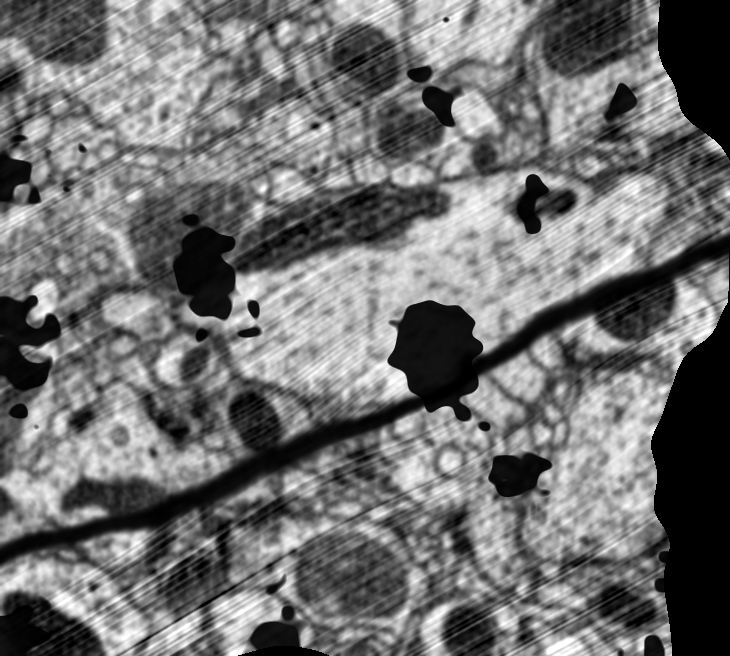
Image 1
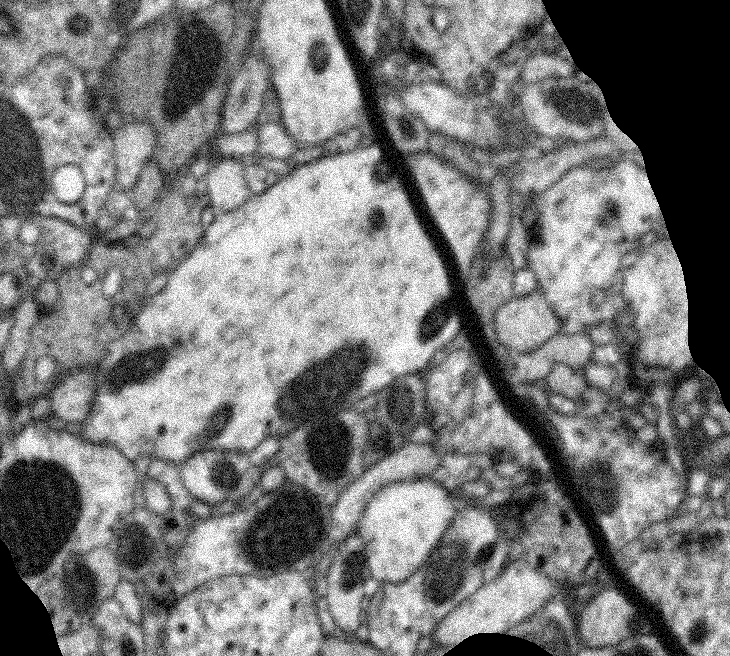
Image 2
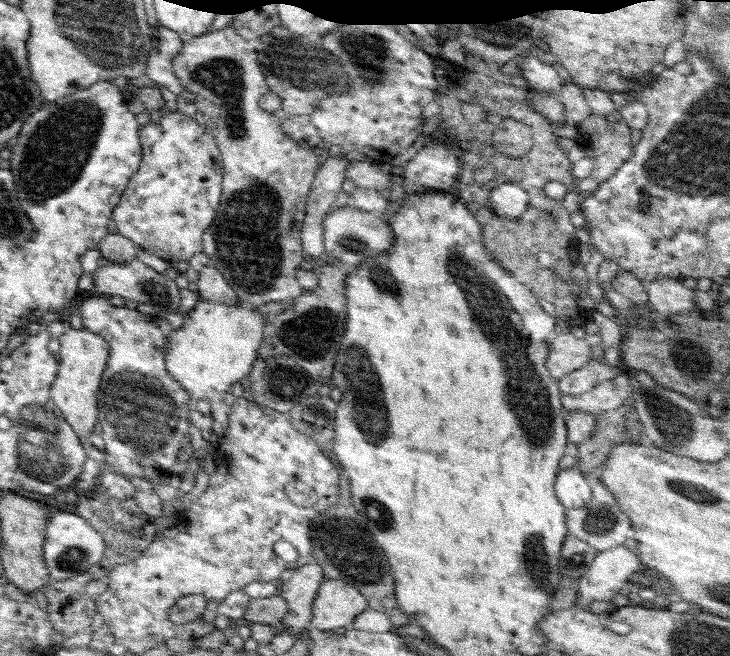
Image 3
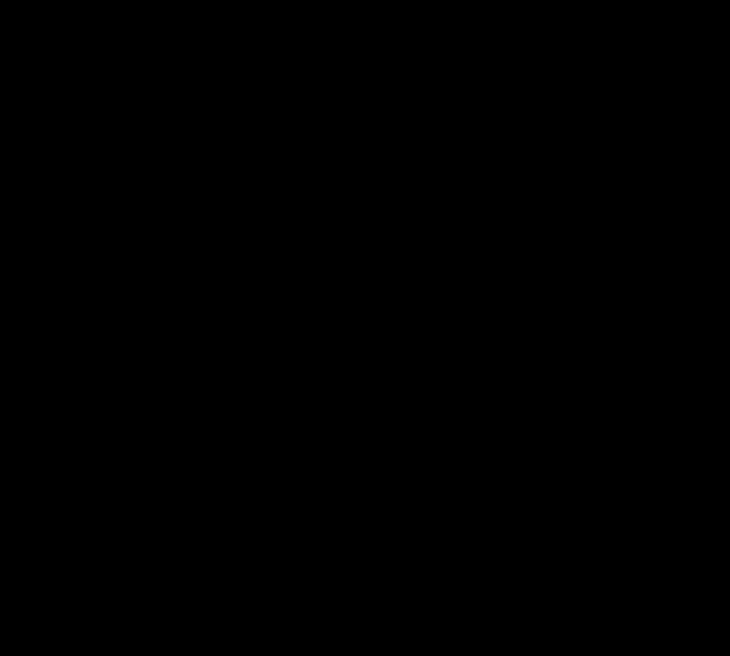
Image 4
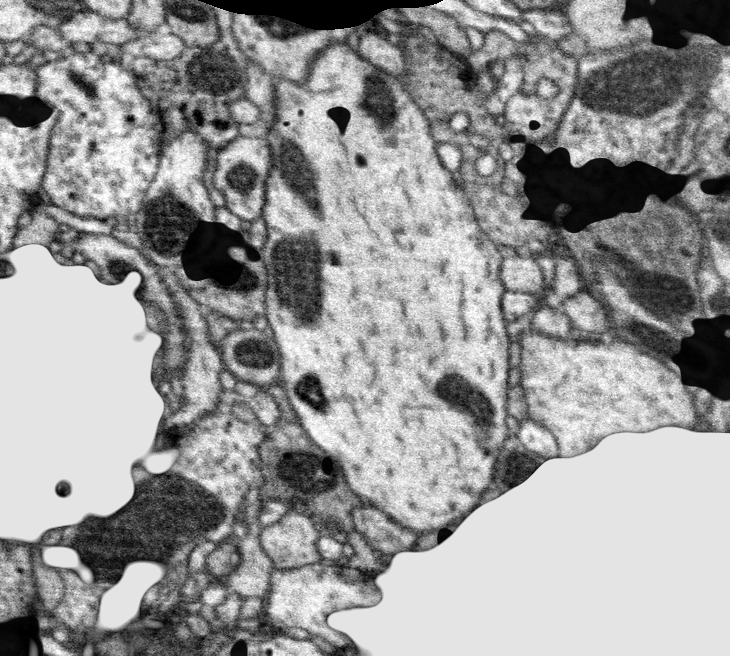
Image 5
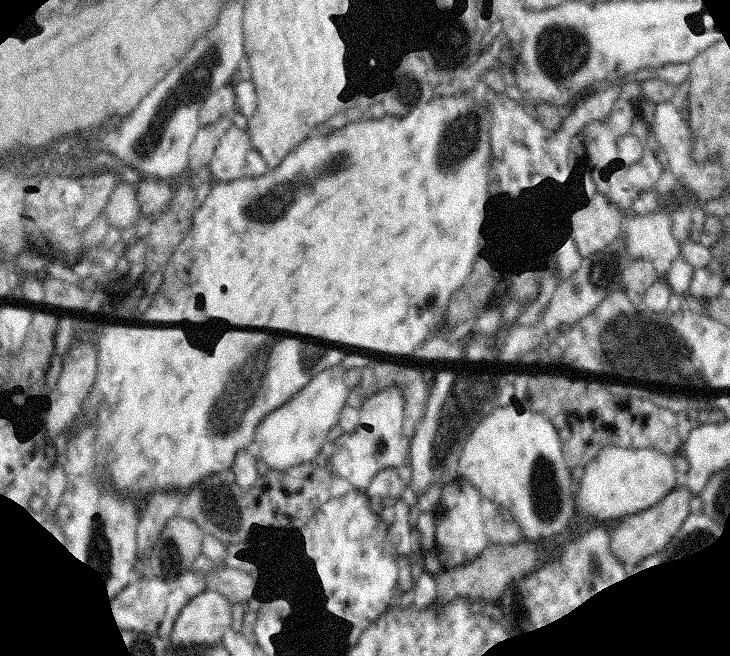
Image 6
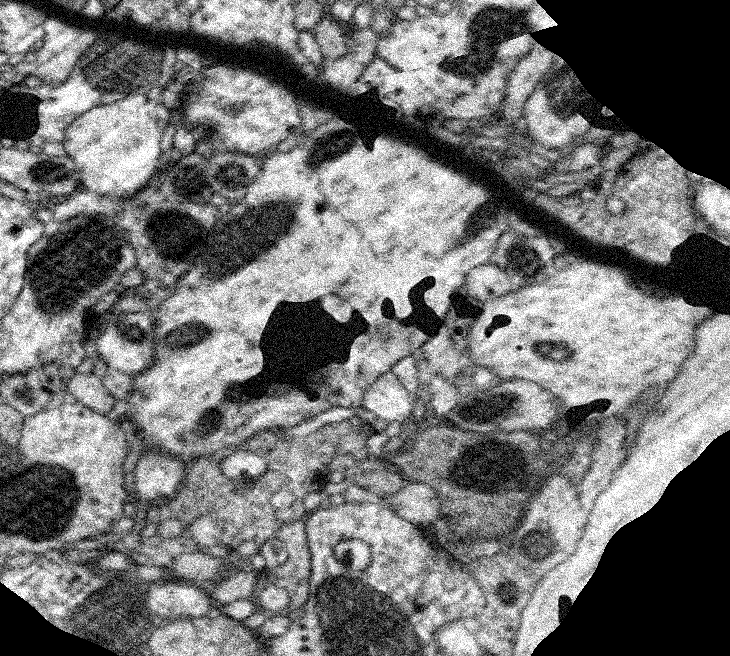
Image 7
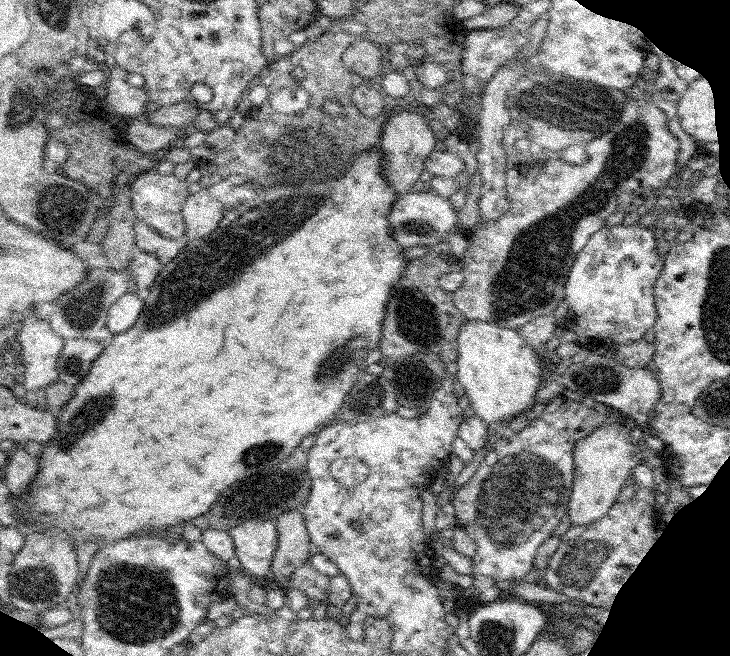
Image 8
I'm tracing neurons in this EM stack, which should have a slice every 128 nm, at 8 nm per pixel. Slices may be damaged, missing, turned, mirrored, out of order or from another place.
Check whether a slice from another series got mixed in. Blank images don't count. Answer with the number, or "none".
none

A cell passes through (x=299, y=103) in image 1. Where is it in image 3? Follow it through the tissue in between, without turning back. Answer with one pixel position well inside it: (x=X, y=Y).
(x=579, y=382)

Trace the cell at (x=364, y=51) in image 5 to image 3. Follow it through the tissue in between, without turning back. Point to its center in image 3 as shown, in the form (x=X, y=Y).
(x=435, y=167)

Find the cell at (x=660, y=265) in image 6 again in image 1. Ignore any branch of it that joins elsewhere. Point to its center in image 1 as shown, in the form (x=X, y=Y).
(x=481, y=393)

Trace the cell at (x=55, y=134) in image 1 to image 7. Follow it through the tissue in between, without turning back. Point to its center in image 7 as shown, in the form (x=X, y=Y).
(x=294, y=576)

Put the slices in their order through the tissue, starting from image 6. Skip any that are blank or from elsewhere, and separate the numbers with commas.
6, 5, 2, 7, 3, 8, 1

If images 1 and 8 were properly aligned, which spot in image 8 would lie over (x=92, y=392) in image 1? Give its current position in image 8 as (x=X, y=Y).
(x=483, y=164)

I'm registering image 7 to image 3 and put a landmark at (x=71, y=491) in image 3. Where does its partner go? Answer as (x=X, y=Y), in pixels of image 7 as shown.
(x=107, y=0)

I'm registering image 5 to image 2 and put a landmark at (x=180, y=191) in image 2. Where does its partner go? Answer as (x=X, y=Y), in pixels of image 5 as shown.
(x=533, y=231)

